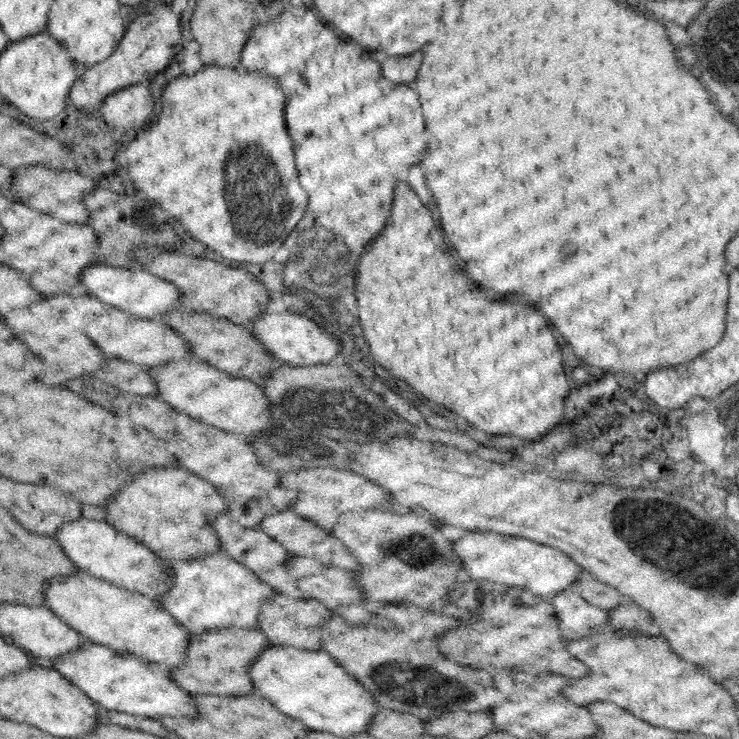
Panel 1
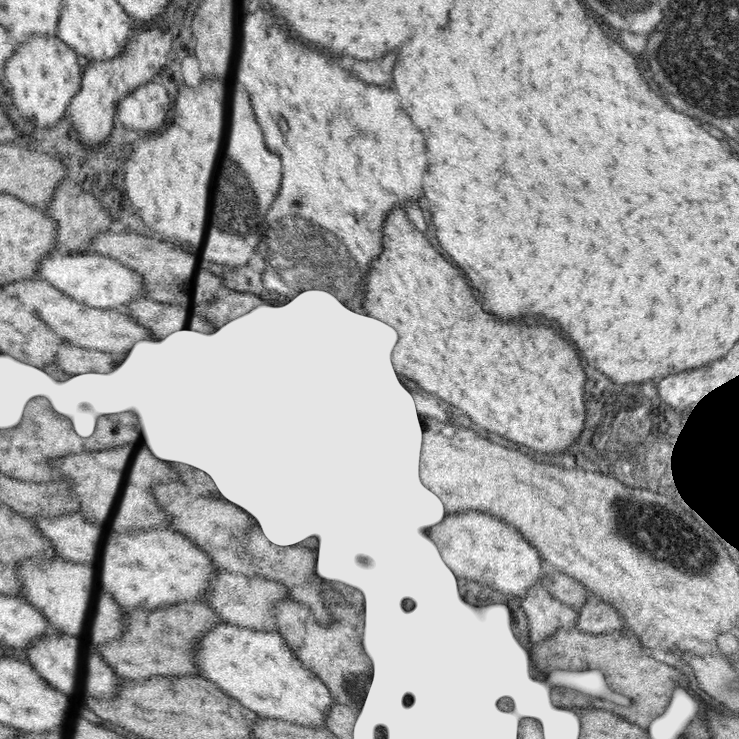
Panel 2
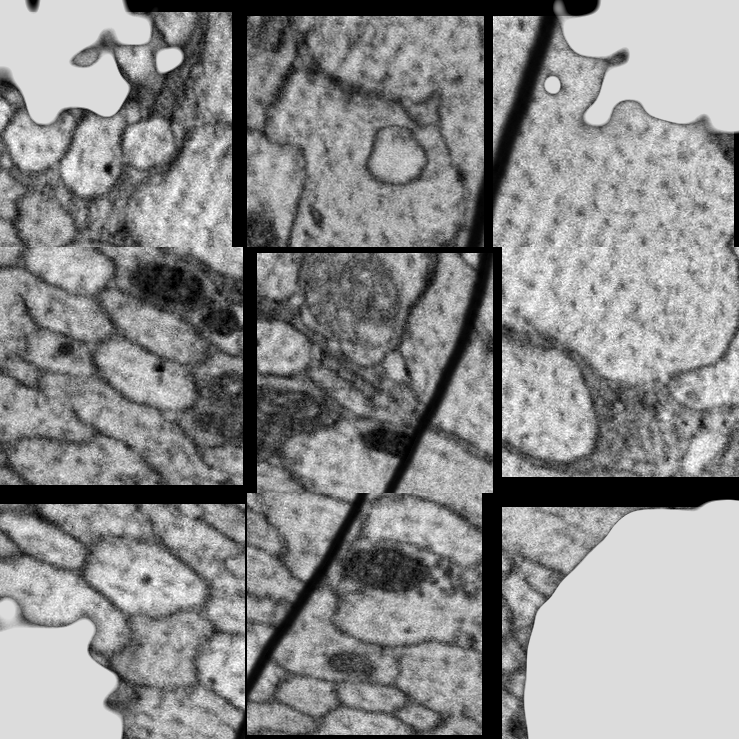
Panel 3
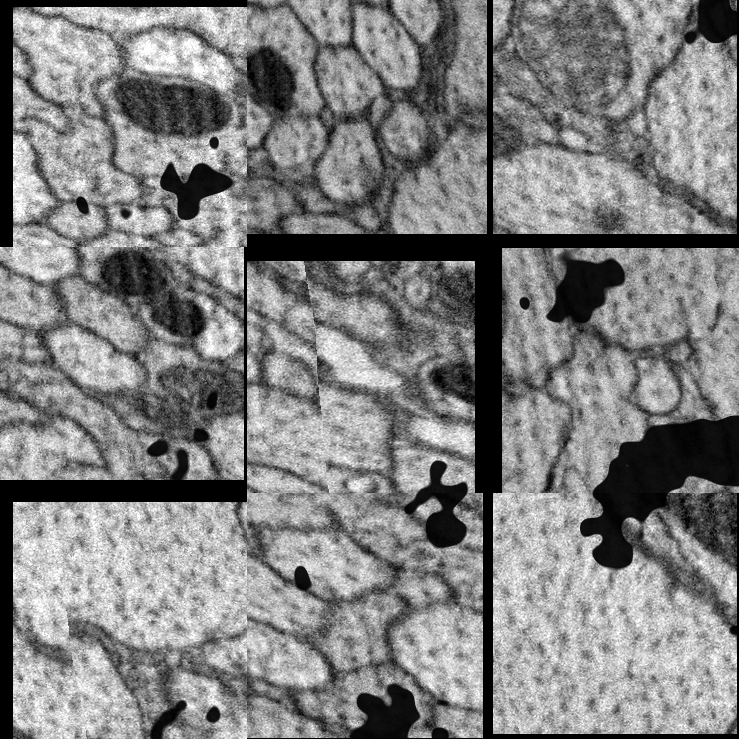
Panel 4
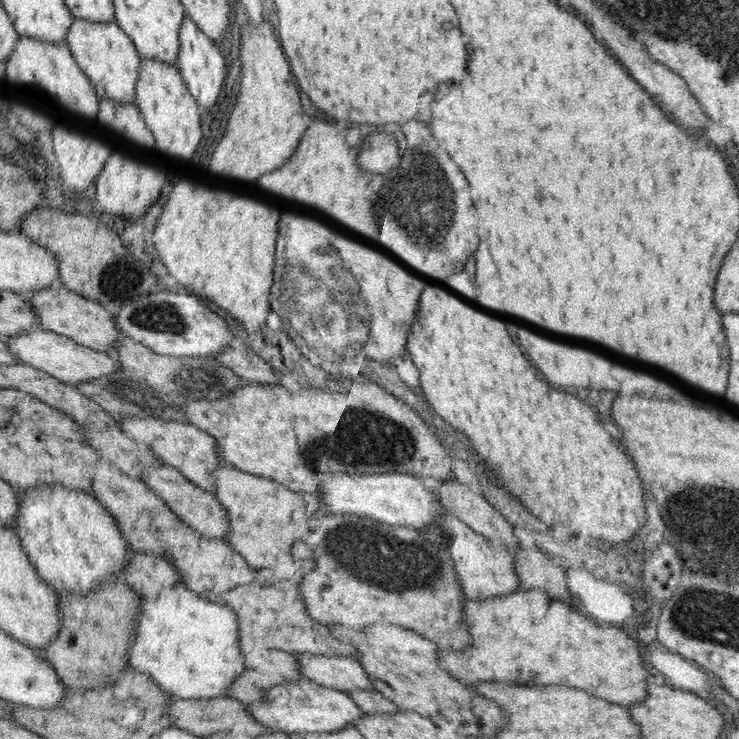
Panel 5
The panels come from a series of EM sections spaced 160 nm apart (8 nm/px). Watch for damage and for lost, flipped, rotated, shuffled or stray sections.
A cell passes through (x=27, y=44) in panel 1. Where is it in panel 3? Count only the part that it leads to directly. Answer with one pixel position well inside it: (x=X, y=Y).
(x=40, y=136)

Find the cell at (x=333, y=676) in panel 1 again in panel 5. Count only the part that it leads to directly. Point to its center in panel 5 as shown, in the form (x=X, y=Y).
(x=198, y=651)

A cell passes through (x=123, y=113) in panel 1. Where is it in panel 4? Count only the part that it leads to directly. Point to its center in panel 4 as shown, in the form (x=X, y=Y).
(x=405, y=130)

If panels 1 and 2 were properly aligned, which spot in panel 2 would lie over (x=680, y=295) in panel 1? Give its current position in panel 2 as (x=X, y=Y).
(x=700, y=286)

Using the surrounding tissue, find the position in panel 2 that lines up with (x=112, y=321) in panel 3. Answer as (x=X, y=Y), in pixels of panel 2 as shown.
(x=104, y=325)

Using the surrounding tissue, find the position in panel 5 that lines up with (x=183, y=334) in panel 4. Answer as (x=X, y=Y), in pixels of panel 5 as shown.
(x=192, y=339)

